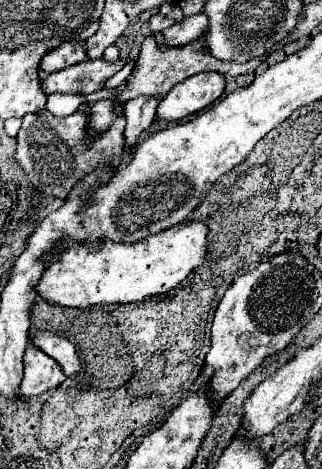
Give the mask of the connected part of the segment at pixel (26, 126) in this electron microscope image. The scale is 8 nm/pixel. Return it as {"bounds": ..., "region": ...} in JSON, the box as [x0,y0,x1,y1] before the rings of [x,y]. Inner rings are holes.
{"bounds":[16,110,126,200],"region":[[[48,110],[24,116],[22,128],[18,132],[16,160],[20,162],[24,172],[30,176],[32,186],[38,188],[42,194],[50,194],[50,196],[66,200],[68,192],[88,172],[98,170],[102,164],[110,164],[110,166],[120,164],[120,158],[124,152],[124,124],[126,124],[124,116],[120,114],[114,120],[112,128],[94,140],[84,138],[86,124],[88,124],[88,114],[84,114],[84,112],[74,112],[74,116],[68,116],[68,118],[56,118]],[[66,160],[68,160],[68,164],[66,164]],[[62,186],[66,186],[66,188],[62,190]]]}

